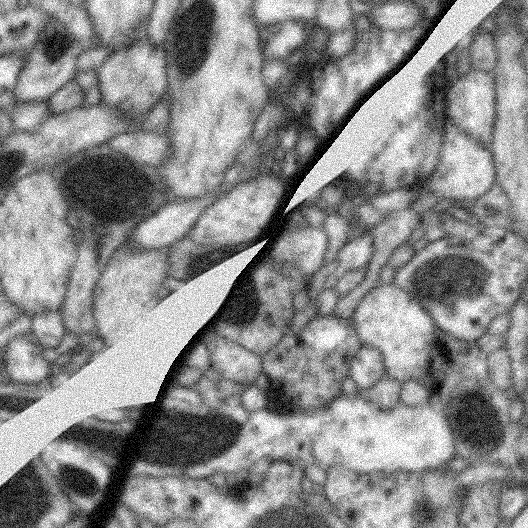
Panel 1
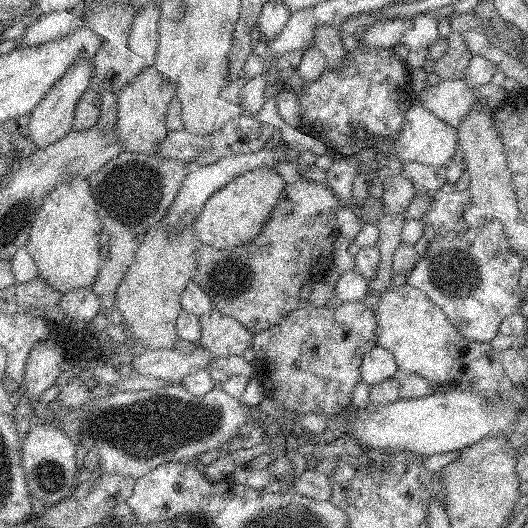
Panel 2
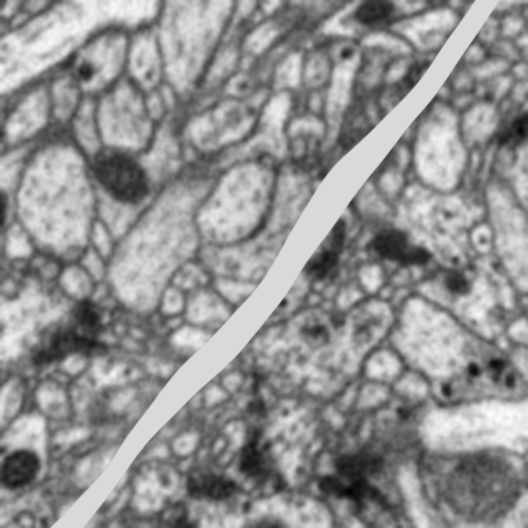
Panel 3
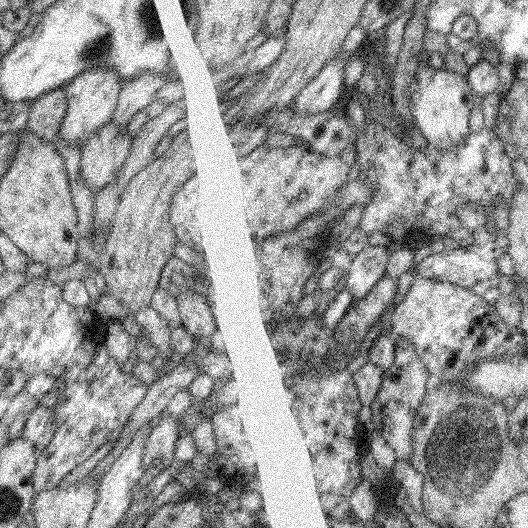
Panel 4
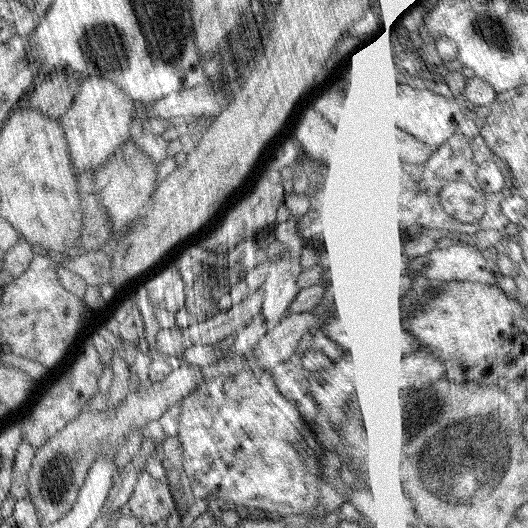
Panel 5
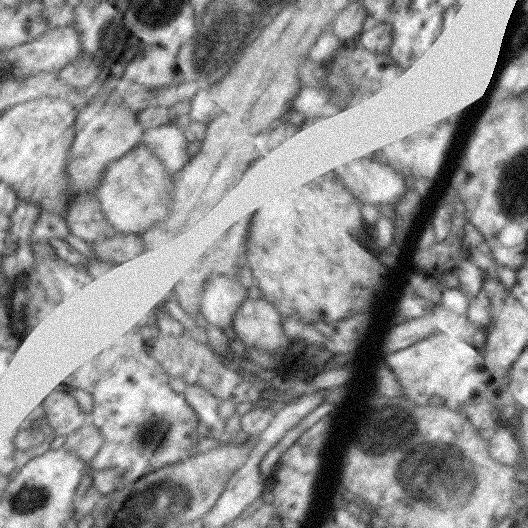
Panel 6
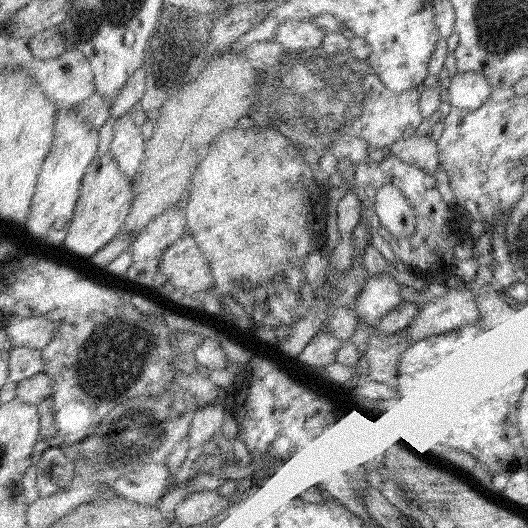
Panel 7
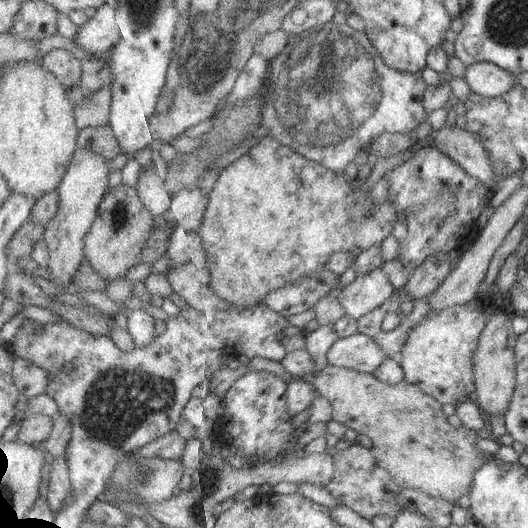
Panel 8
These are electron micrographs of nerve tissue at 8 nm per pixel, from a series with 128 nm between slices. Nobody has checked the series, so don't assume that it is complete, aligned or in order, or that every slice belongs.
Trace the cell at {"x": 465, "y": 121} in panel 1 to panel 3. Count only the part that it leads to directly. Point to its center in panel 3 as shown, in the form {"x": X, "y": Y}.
{"x": 480, "y": 123}

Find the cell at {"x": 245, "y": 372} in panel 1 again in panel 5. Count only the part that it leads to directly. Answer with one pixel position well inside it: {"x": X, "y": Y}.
{"x": 165, "y": 284}

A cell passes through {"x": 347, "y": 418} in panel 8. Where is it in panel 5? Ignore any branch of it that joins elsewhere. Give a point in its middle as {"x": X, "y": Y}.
{"x": 460, "y": 452}

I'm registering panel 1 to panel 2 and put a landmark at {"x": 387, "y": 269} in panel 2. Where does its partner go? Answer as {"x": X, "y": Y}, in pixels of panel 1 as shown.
{"x": 377, "y": 277}

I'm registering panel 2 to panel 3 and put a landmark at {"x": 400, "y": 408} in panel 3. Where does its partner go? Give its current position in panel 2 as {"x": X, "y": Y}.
{"x": 398, "y": 405}

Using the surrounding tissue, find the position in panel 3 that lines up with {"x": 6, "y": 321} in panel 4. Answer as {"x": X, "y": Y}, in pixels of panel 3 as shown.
{"x": 4, "y": 307}

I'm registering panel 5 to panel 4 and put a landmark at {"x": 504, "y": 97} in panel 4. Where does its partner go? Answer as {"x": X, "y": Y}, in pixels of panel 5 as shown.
{"x": 498, "y": 109}

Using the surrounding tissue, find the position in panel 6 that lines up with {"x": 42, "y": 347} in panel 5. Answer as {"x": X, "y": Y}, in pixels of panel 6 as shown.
{"x": 92, "y": 379}

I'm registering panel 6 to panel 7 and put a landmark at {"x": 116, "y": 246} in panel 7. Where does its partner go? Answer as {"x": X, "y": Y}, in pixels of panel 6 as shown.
{"x": 151, "y": 241}

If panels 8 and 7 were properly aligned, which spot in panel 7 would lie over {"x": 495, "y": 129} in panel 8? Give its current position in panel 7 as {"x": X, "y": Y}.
{"x": 463, "y": 143}

